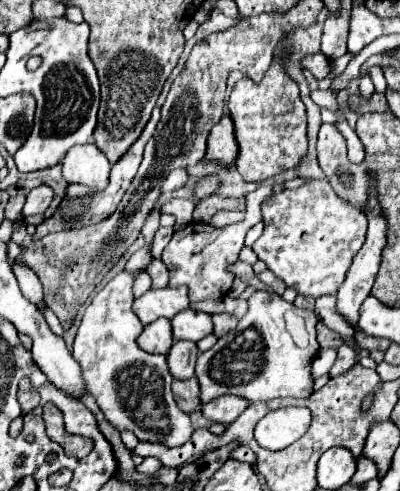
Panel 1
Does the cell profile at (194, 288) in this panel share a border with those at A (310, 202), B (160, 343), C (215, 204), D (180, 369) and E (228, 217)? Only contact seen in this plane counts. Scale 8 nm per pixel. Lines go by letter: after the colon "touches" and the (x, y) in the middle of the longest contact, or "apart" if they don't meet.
A: touches (262, 206)
B: apart
C: touches (201, 221)
D: apart
E: touches (228, 224)

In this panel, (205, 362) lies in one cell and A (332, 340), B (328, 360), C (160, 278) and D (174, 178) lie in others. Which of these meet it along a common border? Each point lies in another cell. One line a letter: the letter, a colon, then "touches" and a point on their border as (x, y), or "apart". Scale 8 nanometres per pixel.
A: touches (316, 335)
B: touches (312, 364)
C: apart
D: apart

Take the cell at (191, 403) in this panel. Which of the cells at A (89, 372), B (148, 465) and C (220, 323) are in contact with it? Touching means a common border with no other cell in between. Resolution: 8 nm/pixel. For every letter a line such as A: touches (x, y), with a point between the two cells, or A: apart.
A: touches (180, 408)
B: apart
C: apart

